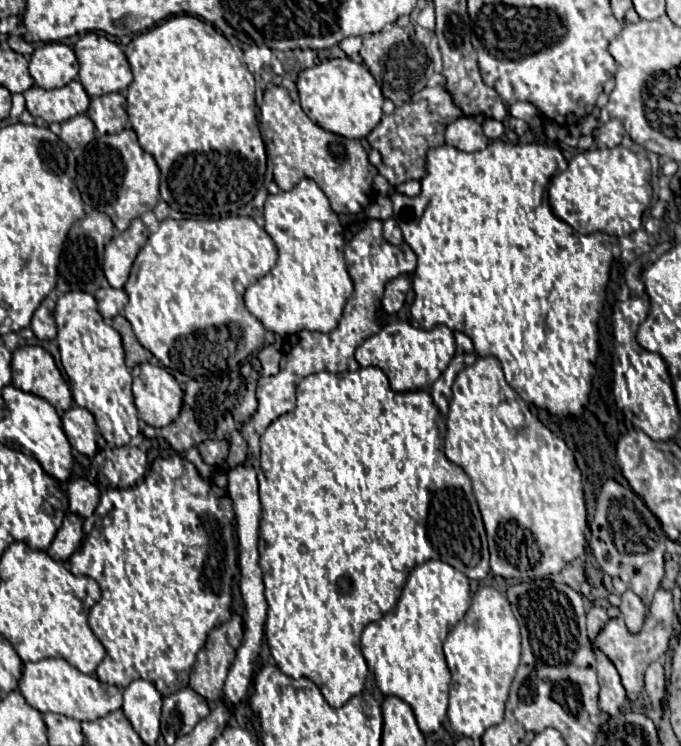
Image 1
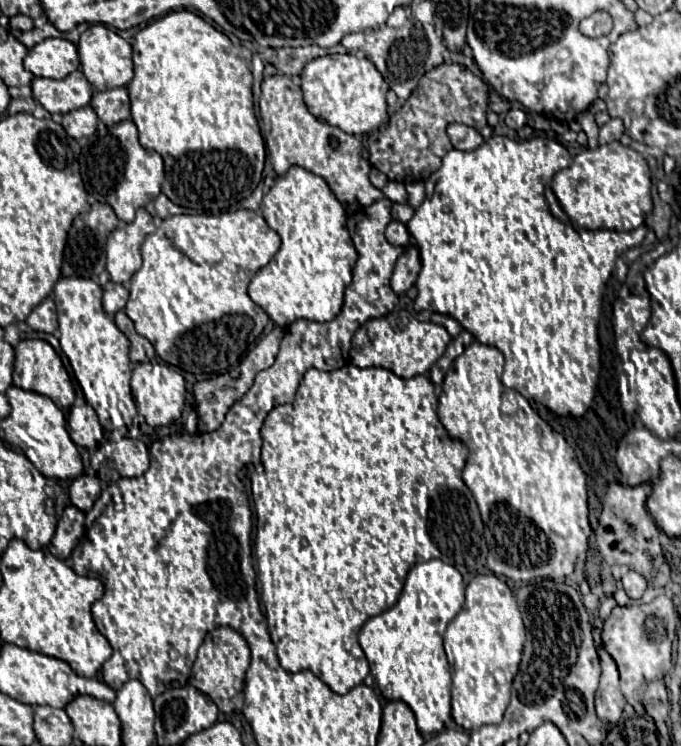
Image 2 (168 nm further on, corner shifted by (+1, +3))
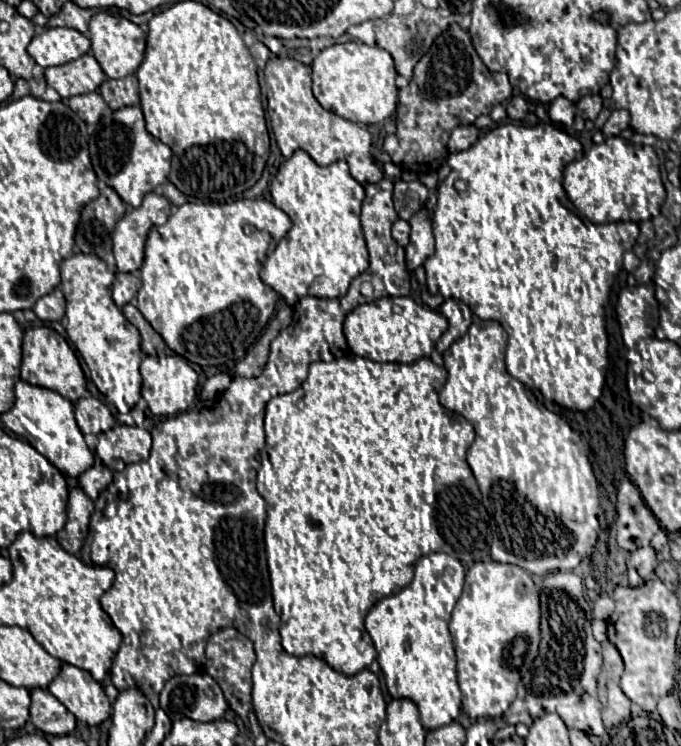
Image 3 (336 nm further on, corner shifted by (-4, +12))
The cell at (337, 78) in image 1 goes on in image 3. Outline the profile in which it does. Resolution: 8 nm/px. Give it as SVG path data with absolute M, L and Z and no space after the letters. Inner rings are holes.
M362 42L328 46L312 62L312 92L320 106L356 124L380 124L396 110L398 88L394 80L392 56Z

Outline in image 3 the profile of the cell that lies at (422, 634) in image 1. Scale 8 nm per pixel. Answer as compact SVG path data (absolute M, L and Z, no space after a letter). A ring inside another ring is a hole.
M434 552L422 556L414 568L414 580L394 596L372 606L366 616L366 630L378 652L378 664L392 698L410 698L420 710L426 730L450 724L460 714L460 688L456 682L456 656L448 622L464 586L460 560Z

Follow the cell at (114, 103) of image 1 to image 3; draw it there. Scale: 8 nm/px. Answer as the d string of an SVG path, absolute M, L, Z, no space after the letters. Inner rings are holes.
M126 76L120 80L106 80L100 84L98 92L106 100L112 110L120 110L126 106L138 106L138 80L136 76Z

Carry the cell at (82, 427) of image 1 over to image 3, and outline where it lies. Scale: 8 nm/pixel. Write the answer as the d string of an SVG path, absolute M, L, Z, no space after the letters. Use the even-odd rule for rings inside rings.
M92 396L80 398L78 404L74 406L74 412L82 434L102 434L106 424L108 428L114 426L114 418L110 410L98 398L92 398Z

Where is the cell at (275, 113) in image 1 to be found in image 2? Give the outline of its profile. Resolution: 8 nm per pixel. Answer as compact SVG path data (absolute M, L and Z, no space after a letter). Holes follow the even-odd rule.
M273 75L263 79L261 91L259 125L265 141L267 158L273 163L277 175L283 175L291 165L305 167L307 171L323 177L329 183L335 197L345 205L359 203L367 207L383 197L383 193L369 181L371 163L361 157L361 141L341 131L339 127L315 119L303 101L299 85L295 85L285 75Z

